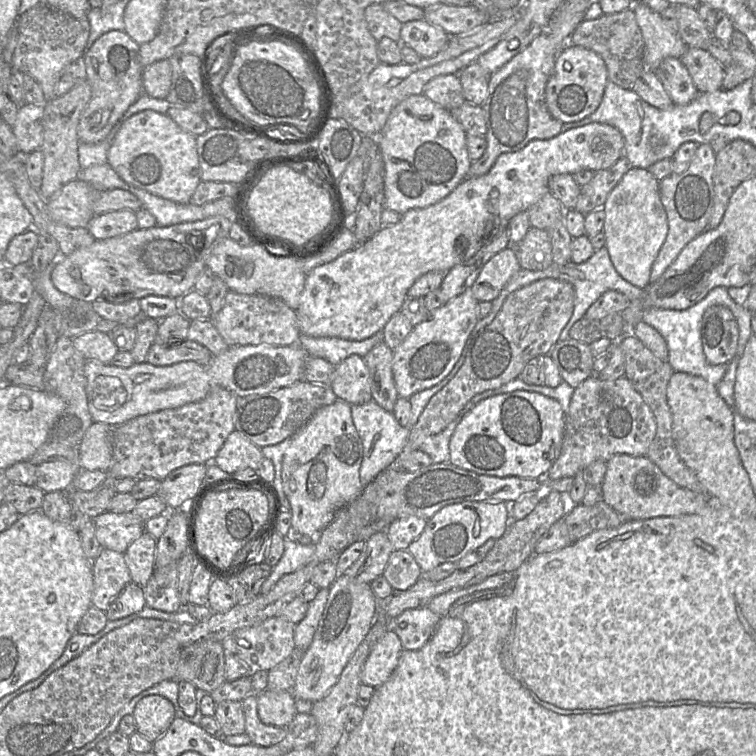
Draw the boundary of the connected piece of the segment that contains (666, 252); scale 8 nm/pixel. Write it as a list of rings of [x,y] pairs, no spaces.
[[[698,144],[688,169],[680,174],[671,174],[659,183],[660,199],[667,213],[668,233],[660,251],[652,265],[649,282],[656,281],[669,265],[677,258],[682,249],[700,233],[706,230],[714,206],[713,172],[715,167],[715,153],[709,144]]]

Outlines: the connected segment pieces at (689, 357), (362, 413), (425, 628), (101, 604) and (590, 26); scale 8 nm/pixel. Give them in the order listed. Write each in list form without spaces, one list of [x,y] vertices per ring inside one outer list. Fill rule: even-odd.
[[[718,286],[713,288],[701,301],[685,310],[650,308],[644,312],[642,321],[657,330],[666,341],[669,353],[668,362],[674,372],[685,372],[691,375],[700,376],[710,384],[717,385],[722,380],[727,370],[728,363],[719,365],[709,364],[703,352],[700,335],[702,316],[706,309],[713,305],[725,306],[734,315],[739,327],[736,356],[741,357],[744,353],[746,344],[752,335],[752,312],[749,311],[745,305],[737,304],[728,294],[726,287]]]
[[[374,400],[351,405],[352,420],[363,445],[360,480],[365,487],[401,453],[410,434],[410,428],[401,426],[392,412],[379,406]]]
[[[427,606],[407,609],[390,620],[390,629],[394,631],[407,650],[419,650],[434,634],[441,616]]]
[[[102,548],[92,562],[92,572],[92,605],[105,612],[124,587],[132,581],[124,553]]]
[[[631,8],[615,14],[603,14],[595,20],[583,20],[571,34],[568,44],[597,53],[604,61],[609,81],[632,90],[643,70],[644,40]]]

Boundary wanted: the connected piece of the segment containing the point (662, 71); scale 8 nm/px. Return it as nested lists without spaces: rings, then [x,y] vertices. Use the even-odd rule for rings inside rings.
[[[666,57],[654,73],[674,104],[687,105],[699,94],[687,68],[678,58]]]

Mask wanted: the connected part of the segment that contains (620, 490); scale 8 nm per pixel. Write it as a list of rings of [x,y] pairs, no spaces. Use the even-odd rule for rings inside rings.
[[[627,454],[612,456],[606,462],[606,473],[601,489],[603,501],[612,507],[623,521],[696,514],[710,504],[706,496],[679,487],[646,456]]]

